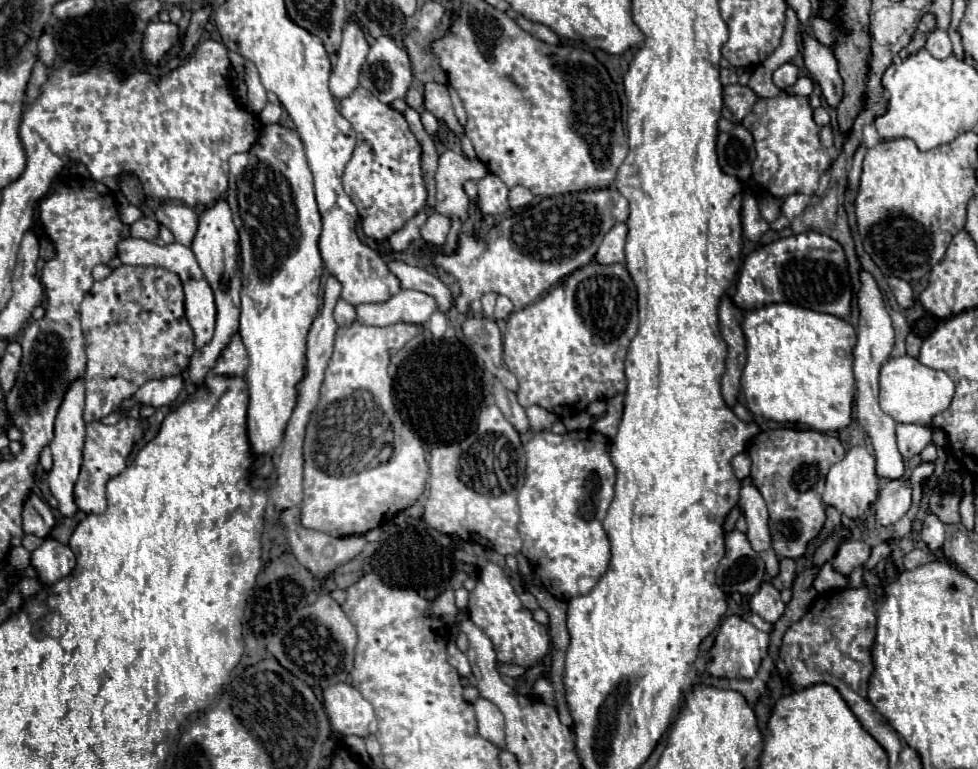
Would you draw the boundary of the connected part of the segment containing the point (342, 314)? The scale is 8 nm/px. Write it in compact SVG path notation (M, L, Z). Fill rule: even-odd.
M339 300L335 306L335 312L333 312L333 318L339 326L351 326L355 322L355 308L349 302Z

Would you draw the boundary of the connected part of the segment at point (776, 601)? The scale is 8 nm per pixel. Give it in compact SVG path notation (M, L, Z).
M771 582L761 584L759 592L751 596L749 606L755 614L759 614L763 620L773 622L773 624L783 616L783 610L785 610L785 604L781 602L779 590Z

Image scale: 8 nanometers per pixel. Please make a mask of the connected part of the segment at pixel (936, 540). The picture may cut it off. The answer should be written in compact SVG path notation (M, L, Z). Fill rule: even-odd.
M929 514L923 522L921 540L927 544L929 550L939 550L945 542L945 524L937 516Z

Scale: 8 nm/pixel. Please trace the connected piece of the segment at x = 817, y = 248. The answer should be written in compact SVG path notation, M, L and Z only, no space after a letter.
M813 230L771 242L745 258L733 300L743 310L761 308L771 302L789 302L815 312L847 318L851 314L853 290L845 252L839 242Z

